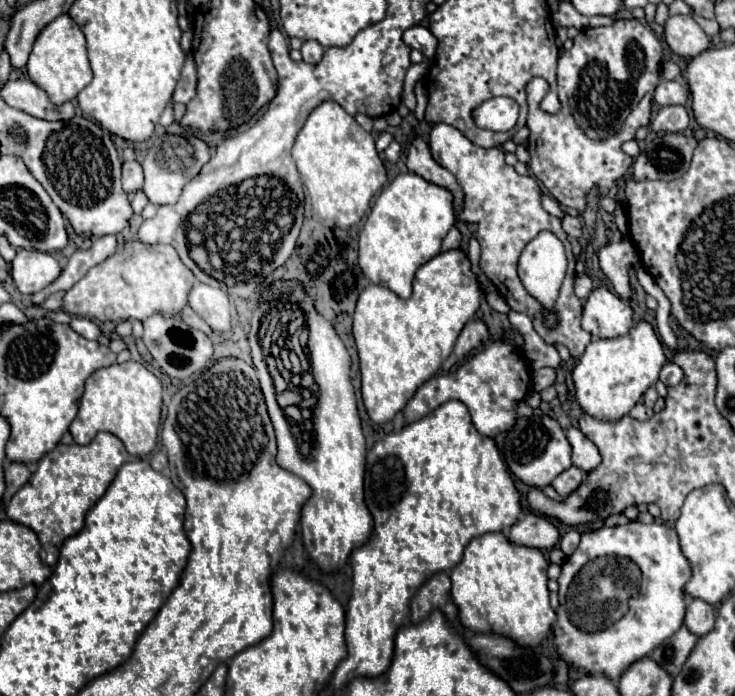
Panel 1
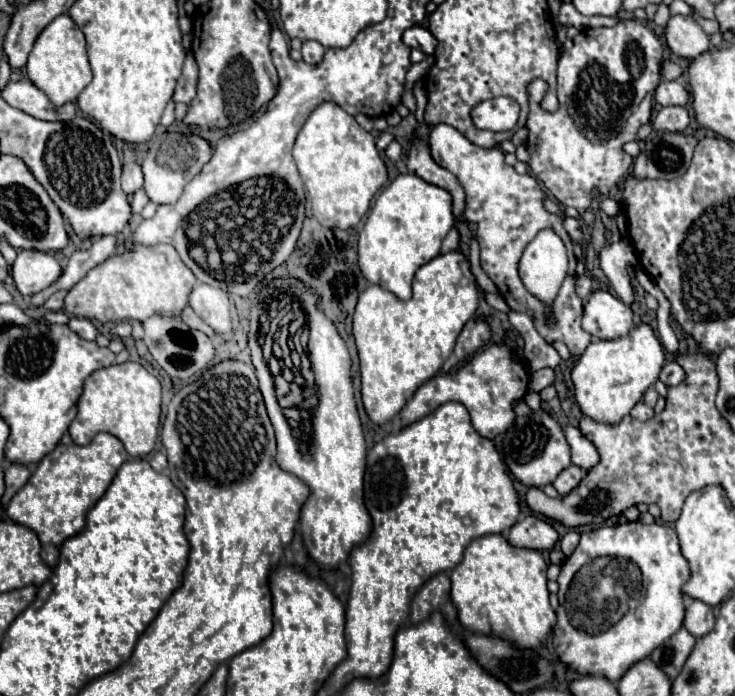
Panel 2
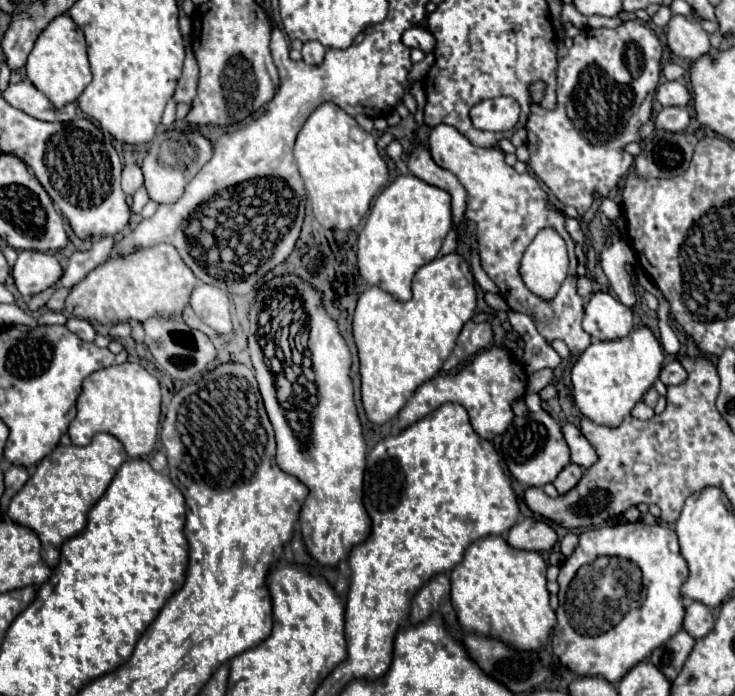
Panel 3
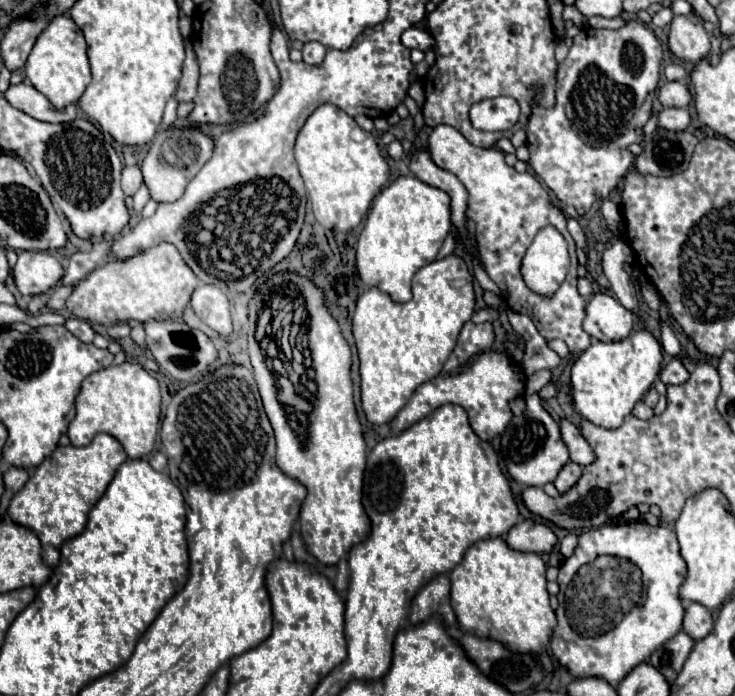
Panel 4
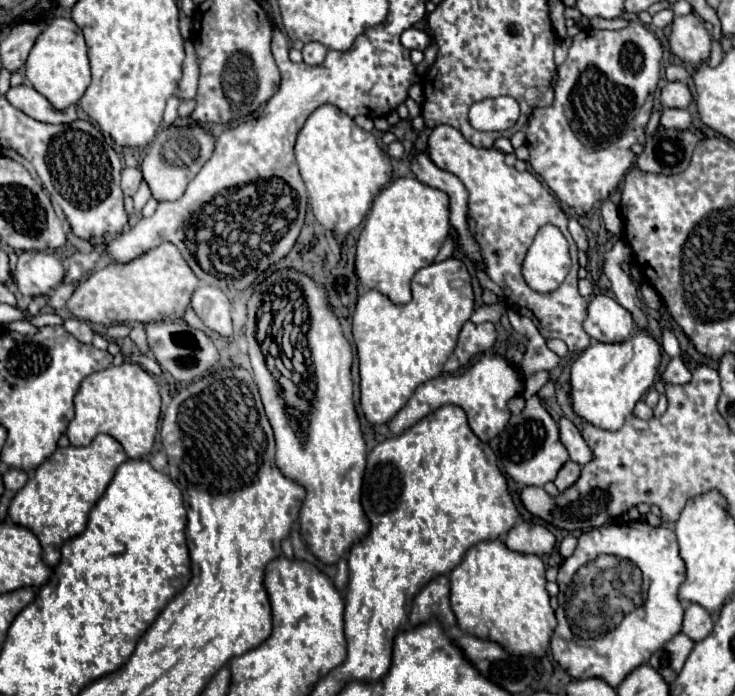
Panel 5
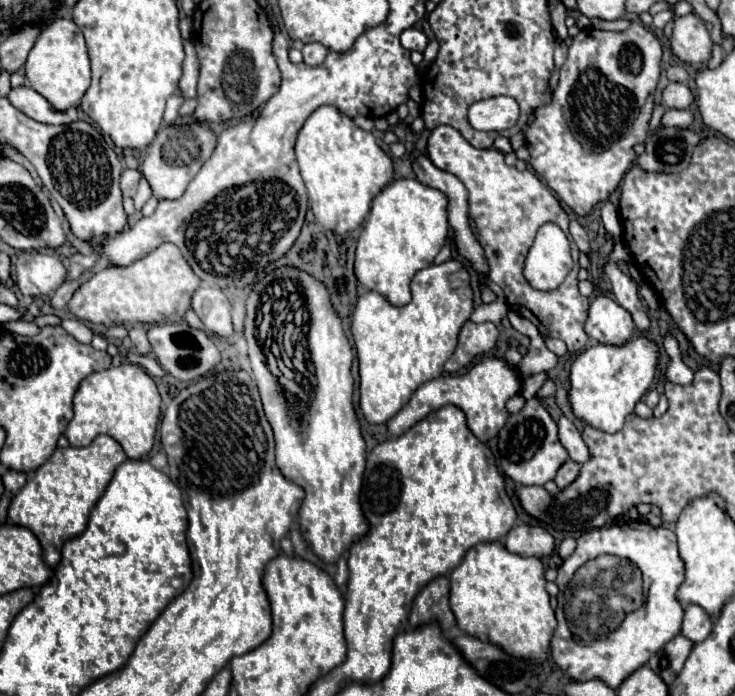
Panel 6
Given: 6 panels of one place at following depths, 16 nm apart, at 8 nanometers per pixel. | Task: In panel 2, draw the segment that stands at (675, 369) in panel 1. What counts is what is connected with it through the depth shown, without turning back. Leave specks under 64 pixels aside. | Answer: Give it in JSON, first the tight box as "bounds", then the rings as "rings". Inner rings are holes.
{"bounds":[660,361,686,386],"rings":[[[675,361],[668,362],[668,364],[662,368],[662,372],[660,372],[660,380],[662,380],[666,386],[676,386],[676,384],[680,384],[684,378],[686,378],[684,368]]]}

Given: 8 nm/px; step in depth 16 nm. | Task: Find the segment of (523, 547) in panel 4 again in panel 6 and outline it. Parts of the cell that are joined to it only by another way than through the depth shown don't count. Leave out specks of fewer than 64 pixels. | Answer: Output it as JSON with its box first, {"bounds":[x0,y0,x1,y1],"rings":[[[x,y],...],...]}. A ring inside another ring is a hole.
{"bounds":[504,524,554,558],"rings":[[[520,524],[508,532],[508,536],[504,538],[504,548],[518,556],[544,558],[552,554],[554,538],[542,528]]]}

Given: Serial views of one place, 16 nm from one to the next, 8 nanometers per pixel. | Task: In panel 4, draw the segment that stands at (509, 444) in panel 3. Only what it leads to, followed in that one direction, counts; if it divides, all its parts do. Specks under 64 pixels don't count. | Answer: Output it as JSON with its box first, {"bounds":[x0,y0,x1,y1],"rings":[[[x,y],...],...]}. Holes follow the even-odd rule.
{"bounds":[500,394,570,486],"rings":[[[536,394],[526,398],[526,410],[520,416],[512,416],[500,438],[500,458],[504,460],[506,472],[524,486],[544,486],[546,482],[554,482],[560,468],[570,460],[568,448],[560,438],[558,422],[554,422],[552,416],[542,408]]]}

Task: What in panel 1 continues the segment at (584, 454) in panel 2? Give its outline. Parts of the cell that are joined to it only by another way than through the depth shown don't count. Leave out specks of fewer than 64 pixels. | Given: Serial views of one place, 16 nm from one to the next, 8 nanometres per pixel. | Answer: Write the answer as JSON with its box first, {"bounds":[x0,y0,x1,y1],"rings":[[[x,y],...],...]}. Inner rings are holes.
{"bounds":[564,426,602,472],"rings":[[[568,426],[564,432],[566,432],[566,438],[572,446],[572,464],[582,468],[584,472],[594,470],[602,460],[598,448],[574,426]]]}

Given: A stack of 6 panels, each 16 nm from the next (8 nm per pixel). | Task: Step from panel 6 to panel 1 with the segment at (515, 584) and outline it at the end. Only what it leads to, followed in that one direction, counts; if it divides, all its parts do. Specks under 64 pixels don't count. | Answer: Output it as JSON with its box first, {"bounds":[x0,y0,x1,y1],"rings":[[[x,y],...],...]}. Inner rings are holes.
{"bounds":[450,532,556,648],"rings":[[[502,532],[474,538],[458,566],[450,570],[452,600],[464,628],[482,634],[500,634],[528,648],[538,646],[548,636],[556,614],[548,602],[548,562],[536,548],[514,546]]]}

